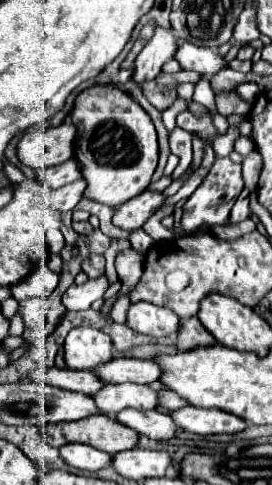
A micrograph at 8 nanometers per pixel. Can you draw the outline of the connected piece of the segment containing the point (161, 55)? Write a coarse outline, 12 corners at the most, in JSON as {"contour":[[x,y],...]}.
{"contour":[[156,28],[138,54],[130,80],[154,80],[172,58],[176,38]]}

